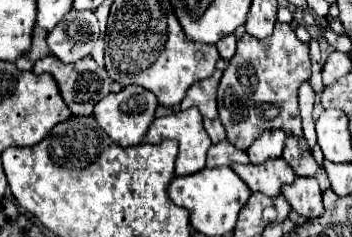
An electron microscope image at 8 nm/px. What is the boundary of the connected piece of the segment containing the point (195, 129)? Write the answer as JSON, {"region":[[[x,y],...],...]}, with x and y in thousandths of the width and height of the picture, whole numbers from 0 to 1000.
{"region":[[[554,451],[452,494],[423,527],[418,595],[452,603],[463,586],[503,586],[509,646],[497,679],[497,738],[548,738],[582,705],[582,654],[599,586],[577,544],[577,494]]]}

